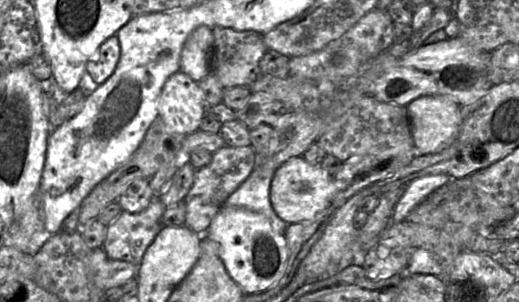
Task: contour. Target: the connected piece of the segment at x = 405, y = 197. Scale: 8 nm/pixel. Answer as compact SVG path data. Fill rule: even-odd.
M439 173L421 176L411 181L395 206L393 222L404 221L417 205L451 180L451 176Z

